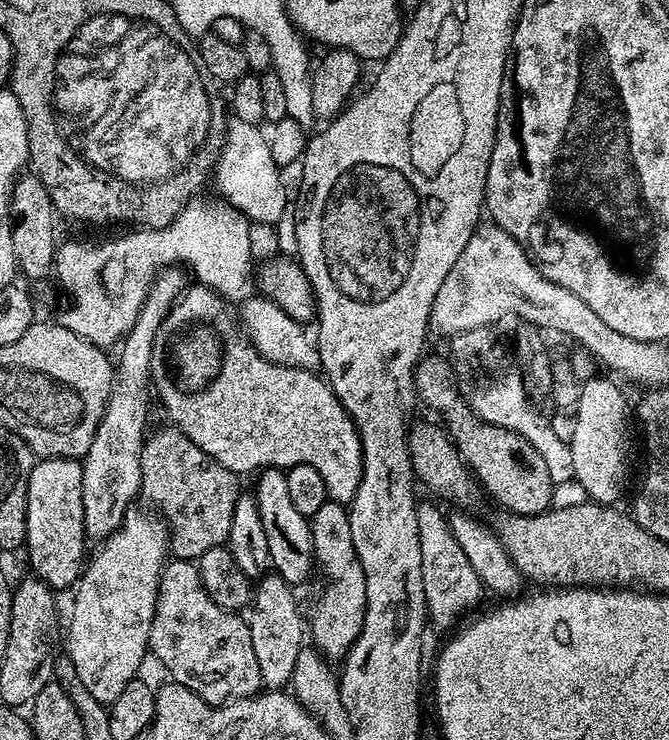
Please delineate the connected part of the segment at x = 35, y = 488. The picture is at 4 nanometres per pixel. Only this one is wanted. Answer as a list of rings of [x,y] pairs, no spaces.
[[[40,458],[32,465],[32,473],[28,479],[28,493],[26,494],[26,538],[24,539],[24,548],[28,552],[28,564],[31,571],[42,582],[46,582],[48,587],[53,590],[61,590],[60,588],[71,589],[76,581],[82,575],[82,569],[86,563],[86,552],[84,556],[84,544],[86,545],[86,537],[84,535],[84,511],[82,510],[82,470],[83,463],[80,460],[63,460],[62,458]]]

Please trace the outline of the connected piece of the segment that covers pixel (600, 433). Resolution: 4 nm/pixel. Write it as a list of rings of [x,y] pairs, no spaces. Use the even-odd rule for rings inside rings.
[[[596,376],[593,380],[584,380],[580,385],[580,400],[574,408],[576,421],[572,424],[570,435],[570,454],[574,454],[574,479],[586,486],[589,501],[603,505],[615,505],[620,491],[624,488],[624,479],[628,476],[628,455],[632,452],[632,436],[628,433],[628,416],[630,420],[630,404],[624,392],[615,384],[615,379],[607,380],[604,376]]]

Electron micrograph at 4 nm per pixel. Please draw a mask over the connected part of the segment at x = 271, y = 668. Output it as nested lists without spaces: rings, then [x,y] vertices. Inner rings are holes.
[[[265,574],[255,581],[250,611],[247,613],[250,642],[254,642],[254,658],[258,658],[260,683],[268,690],[284,690],[291,685],[294,661],[306,644],[306,620],[296,609],[293,585],[275,574]]]

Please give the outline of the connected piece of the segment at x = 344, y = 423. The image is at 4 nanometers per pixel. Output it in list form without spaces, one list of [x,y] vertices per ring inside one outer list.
[[[197,282],[185,287],[176,305],[166,314],[154,338],[150,384],[155,395],[156,392],[160,395],[172,419],[169,421],[186,434],[194,446],[206,450],[206,454],[222,466],[243,474],[266,468],[287,470],[305,464],[322,474],[329,501],[351,505],[358,482],[362,482],[364,455],[356,424],[348,416],[342,402],[338,402],[323,375],[304,368],[275,364],[258,354],[242,331],[233,305],[213,289]]]

